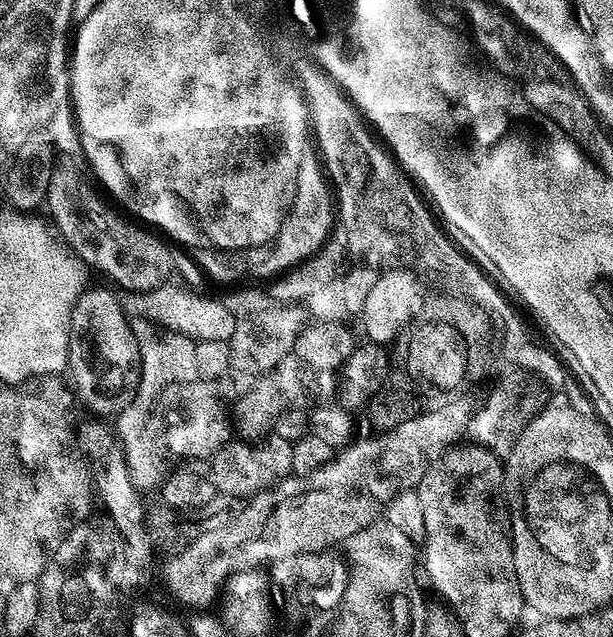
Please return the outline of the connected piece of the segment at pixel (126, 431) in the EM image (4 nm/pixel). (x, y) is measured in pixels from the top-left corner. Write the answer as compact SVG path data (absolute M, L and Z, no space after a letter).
M142 320L132 321L131 331L135 334L135 344L139 347L137 359L139 398L133 399L134 397L132 397L118 411L117 417L119 419L116 420L115 424L113 423L114 433L124 447L133 445L141 437L141 432L147 423L147 415L153 404L158 402L162 390L173 384L194 382L199 378L195 342L191 341L190 338L175 334L171 330L160 329L152 323Z

